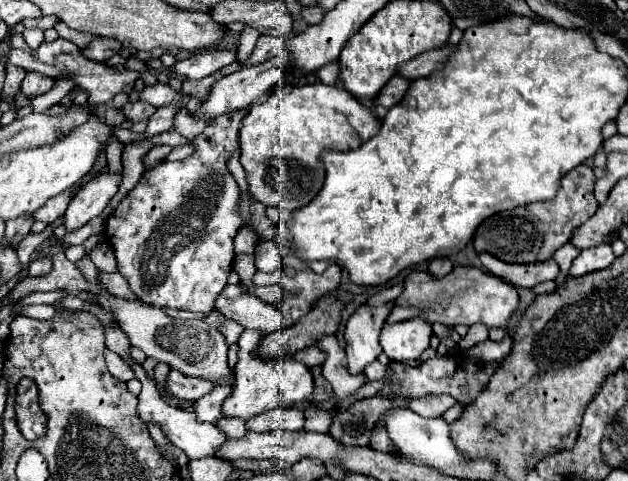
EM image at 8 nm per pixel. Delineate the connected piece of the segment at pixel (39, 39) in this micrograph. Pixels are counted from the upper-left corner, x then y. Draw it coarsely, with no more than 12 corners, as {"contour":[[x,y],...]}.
{"contour":[[24,30],[24,40],[32,50],[44,42],[42,30]]}

